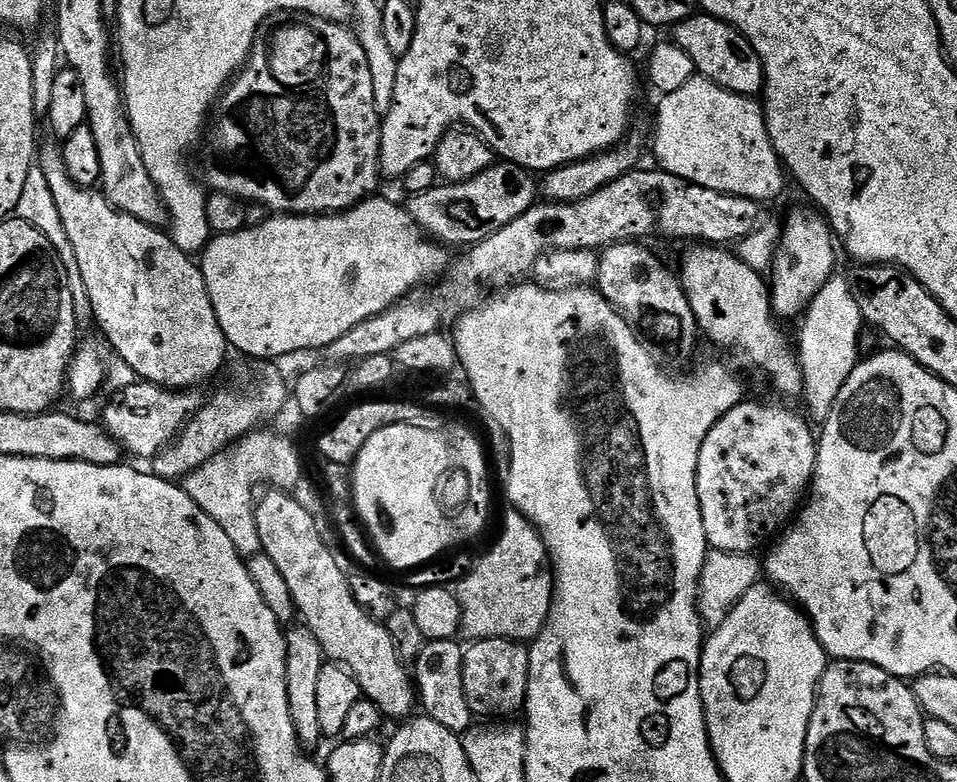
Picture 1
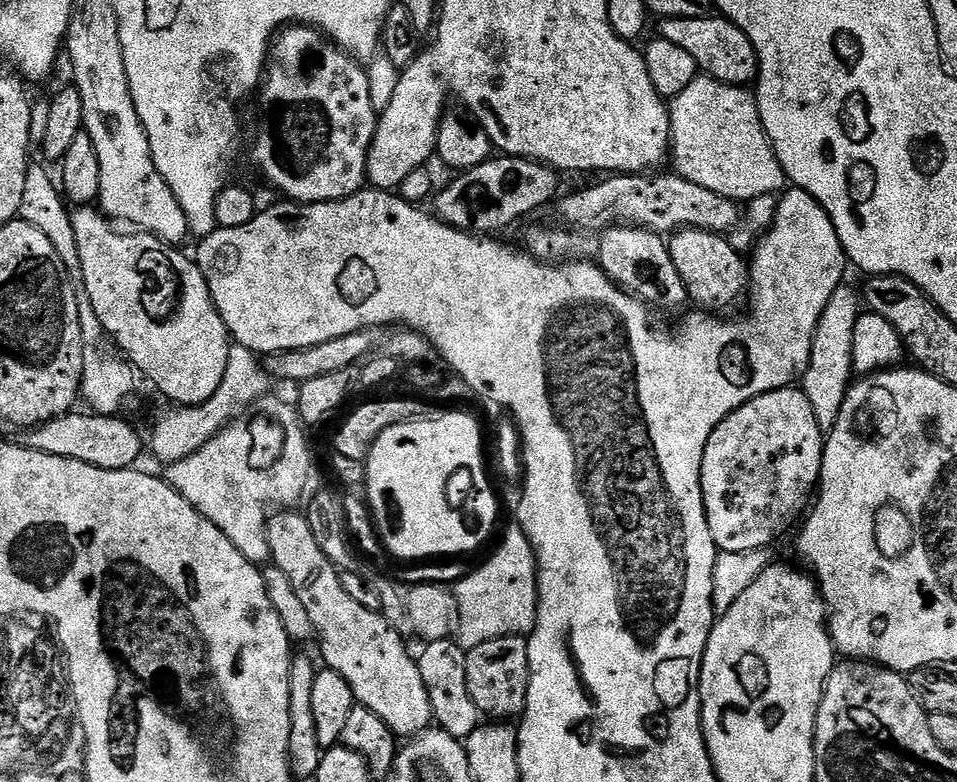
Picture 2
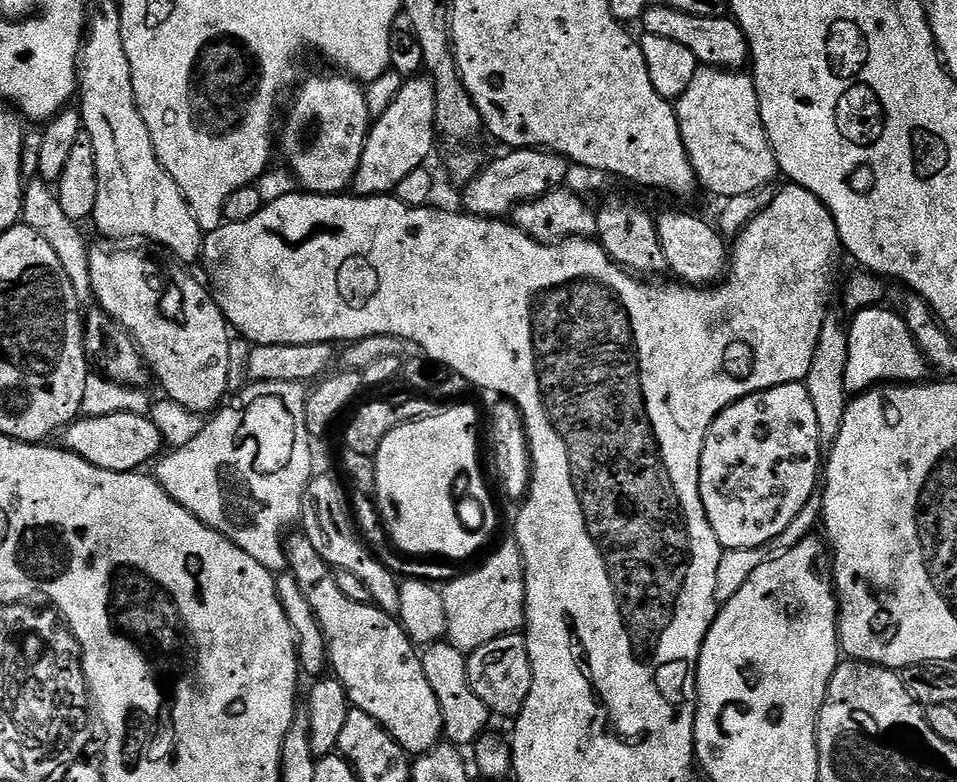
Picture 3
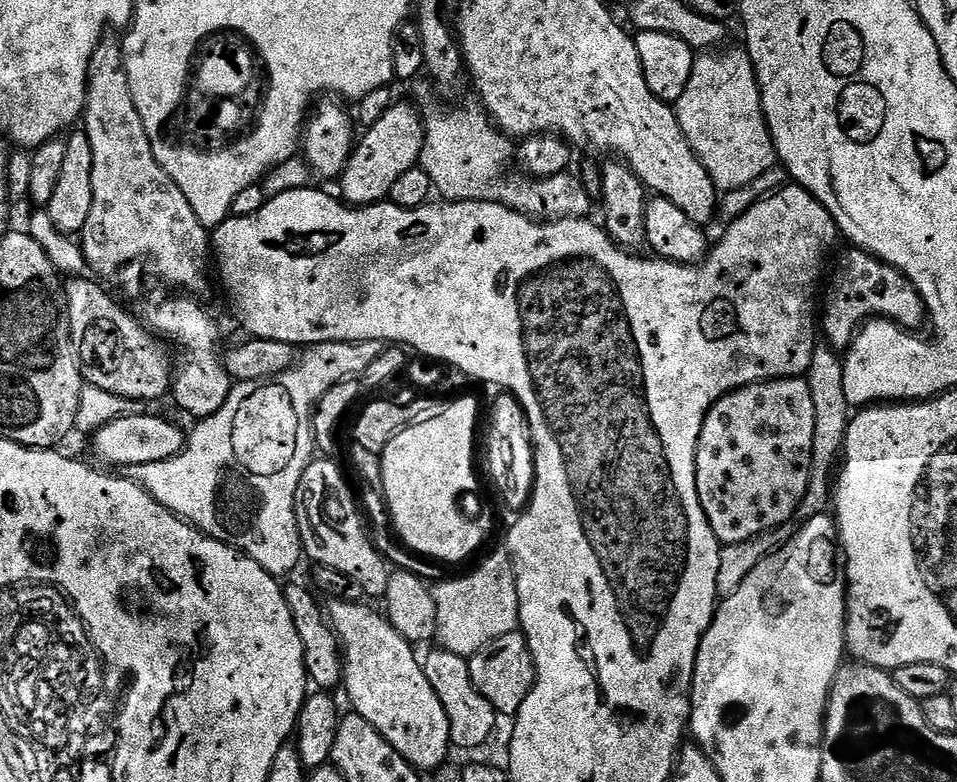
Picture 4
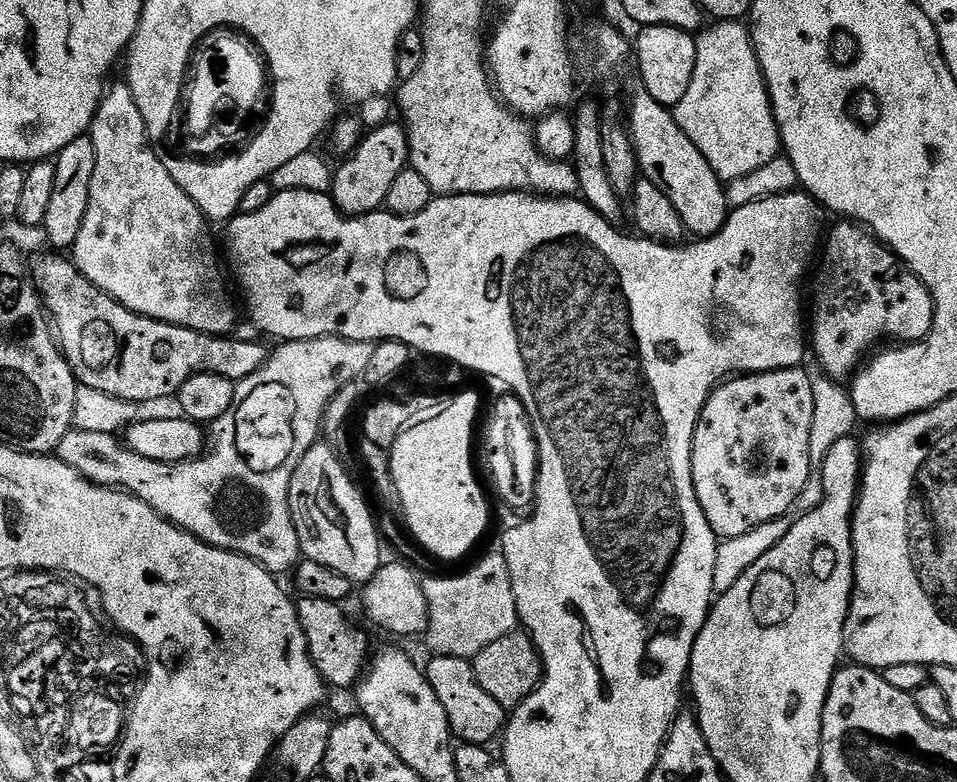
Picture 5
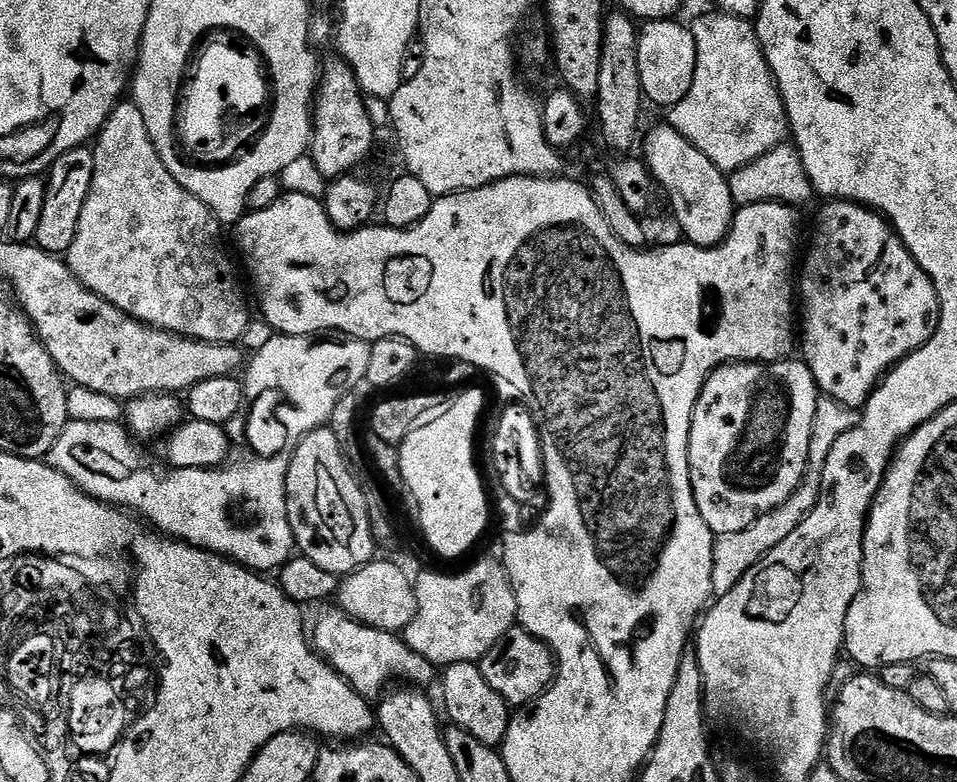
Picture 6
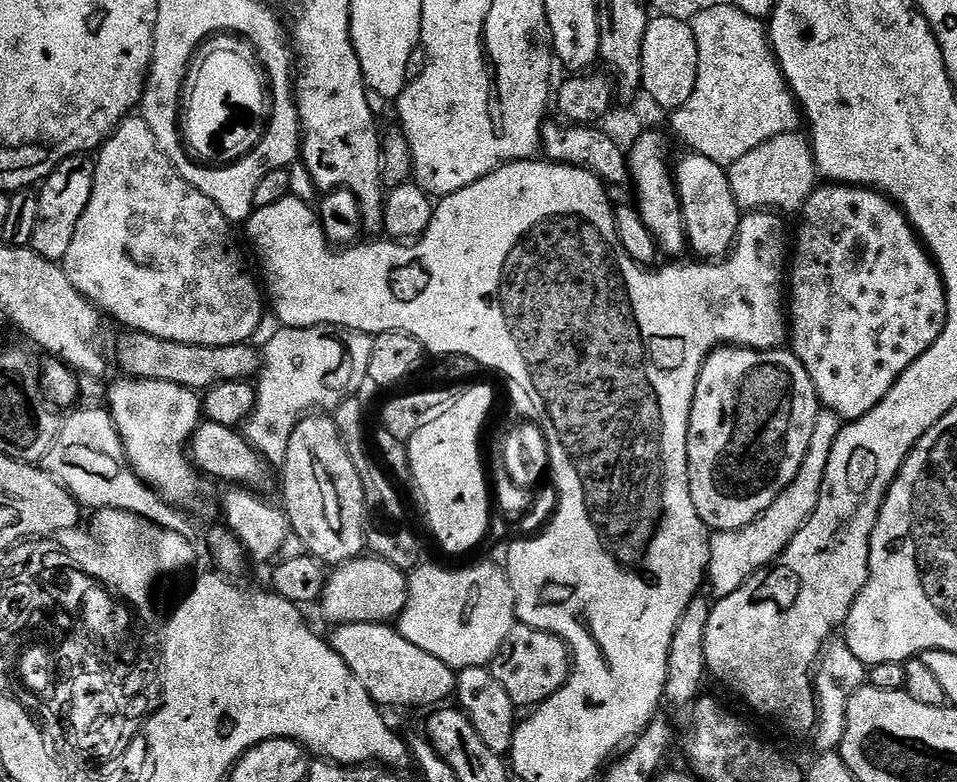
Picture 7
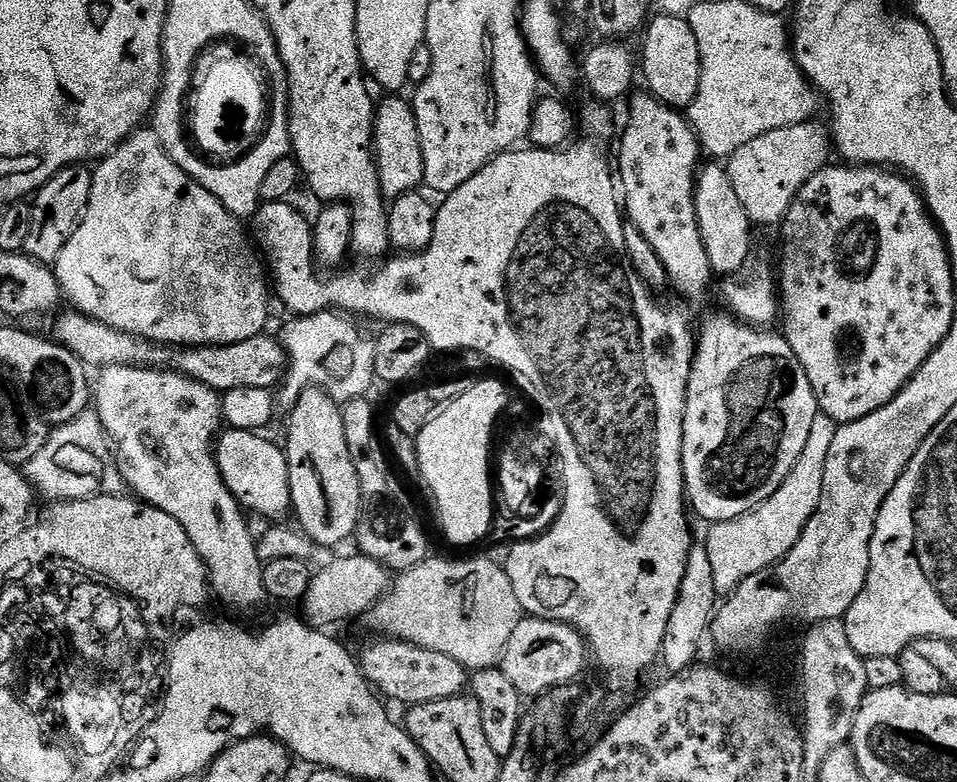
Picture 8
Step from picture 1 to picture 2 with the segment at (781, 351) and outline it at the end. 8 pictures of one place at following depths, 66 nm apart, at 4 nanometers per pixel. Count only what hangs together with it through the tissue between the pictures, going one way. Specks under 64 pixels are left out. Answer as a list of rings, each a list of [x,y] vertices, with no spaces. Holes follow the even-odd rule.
[[[681,228],[667,241],[667,246],[678,274],[682,274],[682,282],[686,282],[688,298],[693,305],[720,314],[725,311],[723,308],[738,303],[743,292],[745,295],[749,291],[749,265],[745,257],[734,250],[727,235],[701,228]]]

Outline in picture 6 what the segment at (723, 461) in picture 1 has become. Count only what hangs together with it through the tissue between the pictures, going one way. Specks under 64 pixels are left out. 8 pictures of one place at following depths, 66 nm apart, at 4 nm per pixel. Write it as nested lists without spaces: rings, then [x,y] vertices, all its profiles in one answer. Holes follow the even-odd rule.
[[[796,358],[776,360],[773,364],[723,364],[721,368],[715,368],[710,378],[702,386],[698,402],[694,406],[692,425],[690,426],[690,438],[688,439],[688,465],[690,466],[690,482],[694,490],[694,502],[698,506],[698,514],[702,514],[702,522],[710,526],[710,530],[716,536],[722,534],[738,534],[738,530],[746,530],[750,522],[762,518],[770,510],[782,506],[790,494],[804,481],[804,474],[808,471],[808,455],[810,454],[810,438],[814,430],[814,410],[818,399],[816,379],[808,365]]]

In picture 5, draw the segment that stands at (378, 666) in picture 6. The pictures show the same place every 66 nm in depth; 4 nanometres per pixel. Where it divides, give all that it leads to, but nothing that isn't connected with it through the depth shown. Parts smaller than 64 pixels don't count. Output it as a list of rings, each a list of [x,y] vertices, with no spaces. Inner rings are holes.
[[[309,596],[303,597],[296,604],[296,613],[306,634],[308,653],[325,685],[351,689],[361,679],[370,660],[370,651],[368,652],[367,634],[362,629],[355,628],[344,617],[344,610],[339,604],[315,600]]]

